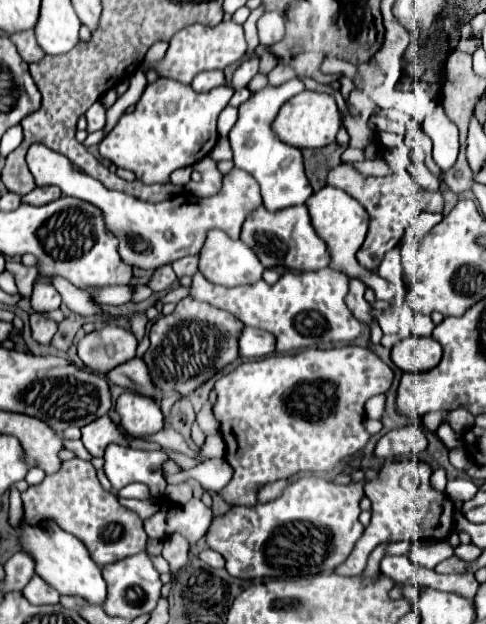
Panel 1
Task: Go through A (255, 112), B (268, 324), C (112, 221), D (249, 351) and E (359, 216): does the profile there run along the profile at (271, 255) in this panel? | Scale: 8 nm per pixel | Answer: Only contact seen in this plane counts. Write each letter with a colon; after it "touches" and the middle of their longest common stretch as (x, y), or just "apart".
A: touches (282, 208)
B: touches (309, 270)
C: touches (246, 217)
D: apart
E: touches (317, 233)

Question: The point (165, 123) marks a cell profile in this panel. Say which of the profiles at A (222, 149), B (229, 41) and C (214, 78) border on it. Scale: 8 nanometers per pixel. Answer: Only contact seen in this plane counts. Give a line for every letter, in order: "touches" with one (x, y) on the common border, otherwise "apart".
A: touches (214, 145)
B: touches (176, 80)
C: touches (205, 91)

